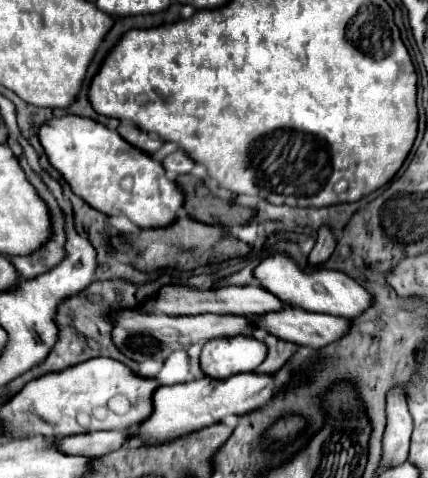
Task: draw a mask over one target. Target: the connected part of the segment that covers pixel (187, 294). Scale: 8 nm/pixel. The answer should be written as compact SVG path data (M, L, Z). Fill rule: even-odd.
M252 283L246 287L222 287L222 289L210 289L210 291L196 291L186 287L164 287L160 291L160 297L154 299L146 313L164 313L164 315L200 315L200 313L216 313L216 315L260 315L260 313L272 313L280 307L288 307L284 301L280 301L276 295L268 293L262 285Z

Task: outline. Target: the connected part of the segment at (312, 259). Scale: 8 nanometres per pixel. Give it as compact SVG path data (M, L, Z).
M328 227L318 229L318 239L316 239L316 245L314 245L312 253L308 255L308 263L310 265L320 265L320 263L328 261L328 257L334 251L334 247L336 247L336 239L332 237L330 229Z

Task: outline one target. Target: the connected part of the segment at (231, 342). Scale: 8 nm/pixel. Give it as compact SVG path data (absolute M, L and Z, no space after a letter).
M254 337L212 339L202 347L200 369L206 377L228 379L236 373L256 371L266 355L268 347Z

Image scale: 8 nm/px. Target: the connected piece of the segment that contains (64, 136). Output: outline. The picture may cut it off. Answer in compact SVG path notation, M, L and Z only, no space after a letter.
M74 115L52 119L44 123L44 127L40 127L40 143L52 167L56 167L62 173L62 177L68 181L72 191L78 197L82 197L90 207L106 215L116 215L116 217L124 215L142 229L156 229L156 227L168 227L170 223L174 223L180 209L184 207L184 201L186 201L184 191L166 177L162 163L156 161L152 155L142 153L134 145L128 145L128 141L124 141L116 131L110 131L98 121L92 121L86 117L74 117Z

